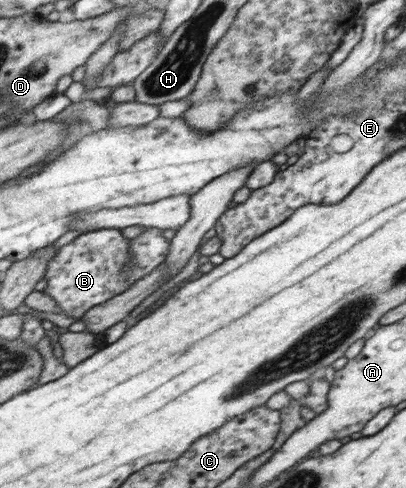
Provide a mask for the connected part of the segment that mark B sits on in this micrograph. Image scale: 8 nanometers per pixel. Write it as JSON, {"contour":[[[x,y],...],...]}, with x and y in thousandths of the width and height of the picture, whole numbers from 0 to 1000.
{"contour":[[[244,469],[195,482],[172,498],[143,510],[140,525],[121,539],[113,572],[118,588],[111,602],[126,607],[148,629],[148,639],[180,652],[204,652],[207,643],[232,627],[254,623],[283,611],[296,598],[305,600],[333,578],[315,574],[315,545],[325,543],[325,494],[298,480],[298,469]]]}

